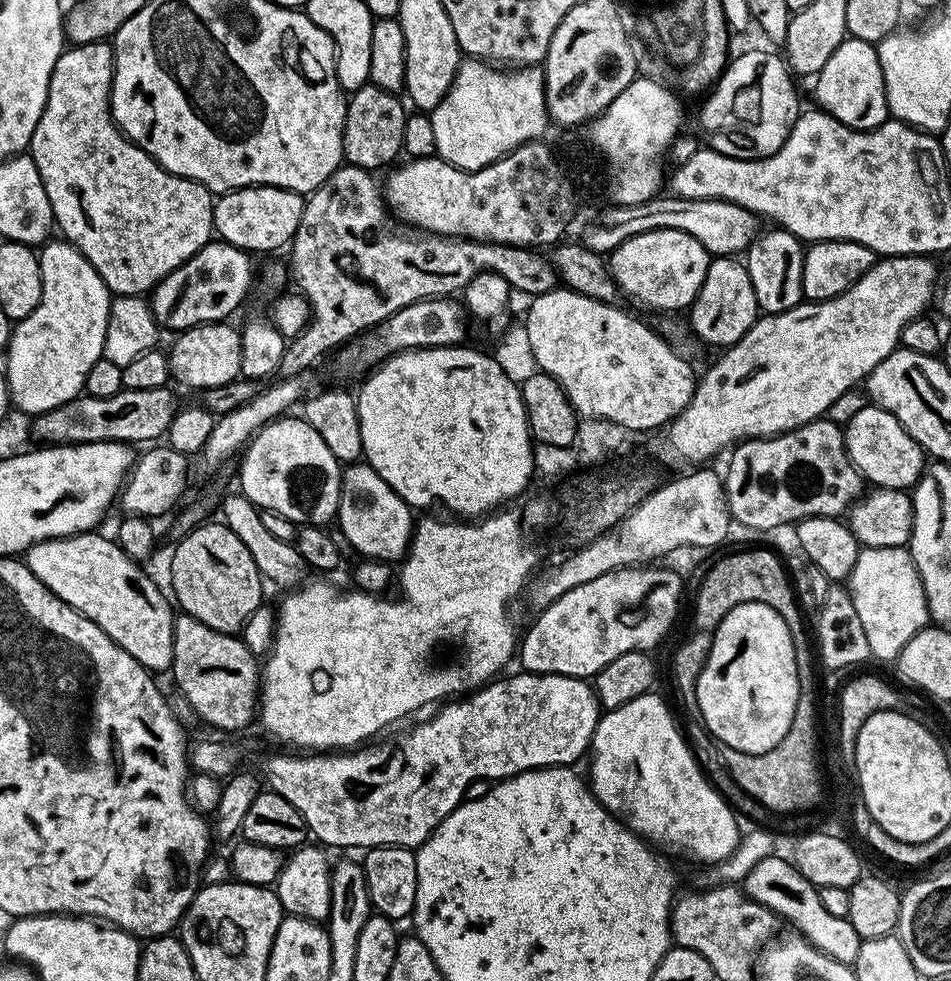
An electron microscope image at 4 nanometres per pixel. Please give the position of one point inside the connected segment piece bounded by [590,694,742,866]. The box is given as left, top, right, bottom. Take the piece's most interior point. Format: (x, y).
(643, 773)

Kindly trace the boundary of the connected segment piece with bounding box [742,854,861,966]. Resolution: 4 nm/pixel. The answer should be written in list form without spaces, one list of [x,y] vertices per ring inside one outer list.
[[[779,854],[762,858],[742,882],[744,893],[754,902],[766,906],[781,921],[789,920],[795,931],[820,952],[834,958],[839,964],[855,965],[860,949],[860,935],[850,926],[847,916],[835,916],[822,906],[818,888],[799,872],[791,859],[783,860]]]

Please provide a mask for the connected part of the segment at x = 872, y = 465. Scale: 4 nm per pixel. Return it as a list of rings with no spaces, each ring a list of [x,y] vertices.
[[[867,406],[850,418],[844,428],[844,441],[850,462],[869,485],[878,488],[915,488],[926,467],[926,453],[923,448],[906,434],[902,422],[886,410]]]

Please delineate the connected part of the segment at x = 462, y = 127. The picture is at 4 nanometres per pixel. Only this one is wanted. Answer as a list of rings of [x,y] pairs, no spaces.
[[[461,59],[446,98],[438,102],[438,106],[432,109],[430,115],[434,122],[436,156],[464,172],[481,172],[483,168],[490,166],[495,160],[501,160],[518,146],[539,141],[543,137],[540,135],[550,128],[543,71],[536,66],[520,66],[508,71],[482,60]]]

